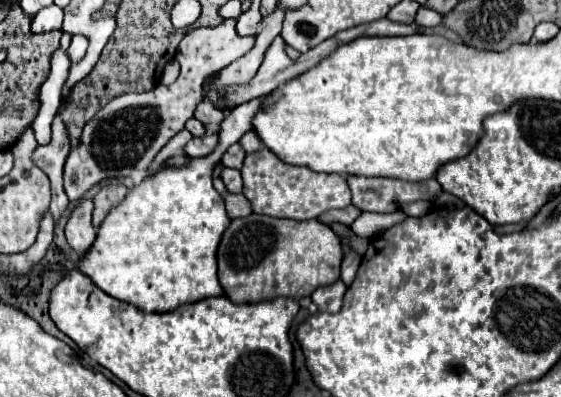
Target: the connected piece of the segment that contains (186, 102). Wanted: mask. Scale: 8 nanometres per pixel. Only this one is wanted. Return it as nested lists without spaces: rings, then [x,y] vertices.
[[[227,19],[217,27],[189,31],[177,49],[177,57],[181,57],[181,75],[173,85],[157,85],[145,93],[119,95],[83,127],[81,143],[69,153],[63,171],[65,193],[71,203],[81,201],[93,185],[105,179],[129,177],[135,169],[143,171],[151,165],[161,147],[185,127],[193,117],[195,107],[203,101],[201,85],[205,77],[253,49],[255,35],[241,37],[235,31],[235,23],[237,19]]]

